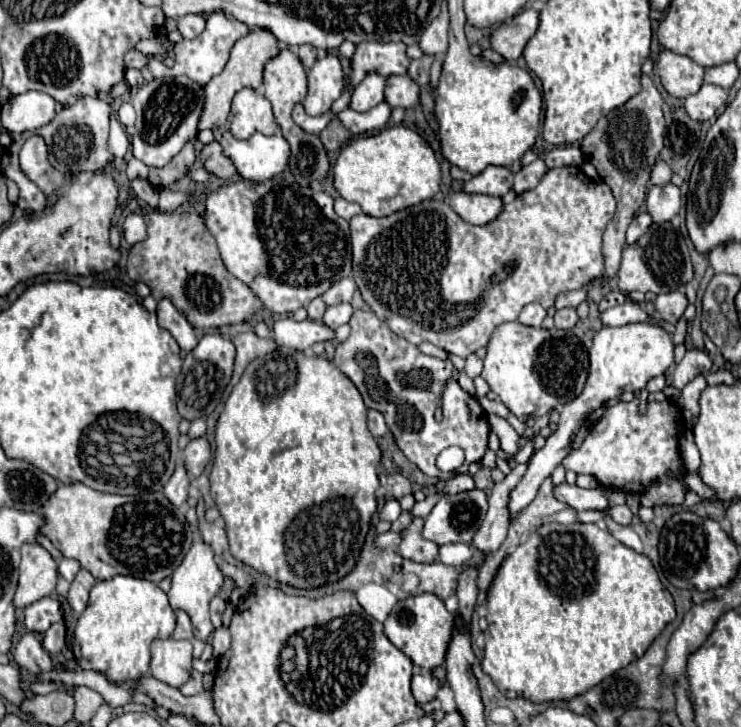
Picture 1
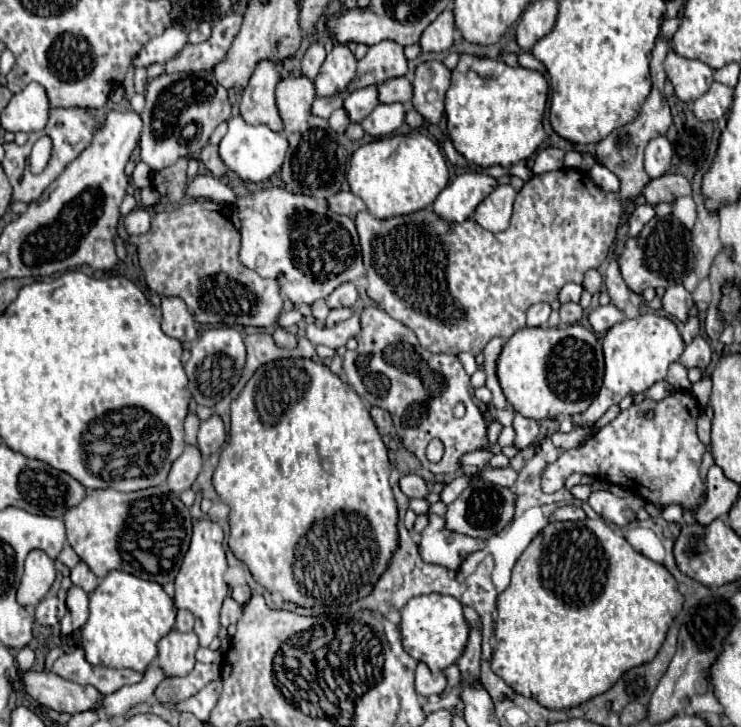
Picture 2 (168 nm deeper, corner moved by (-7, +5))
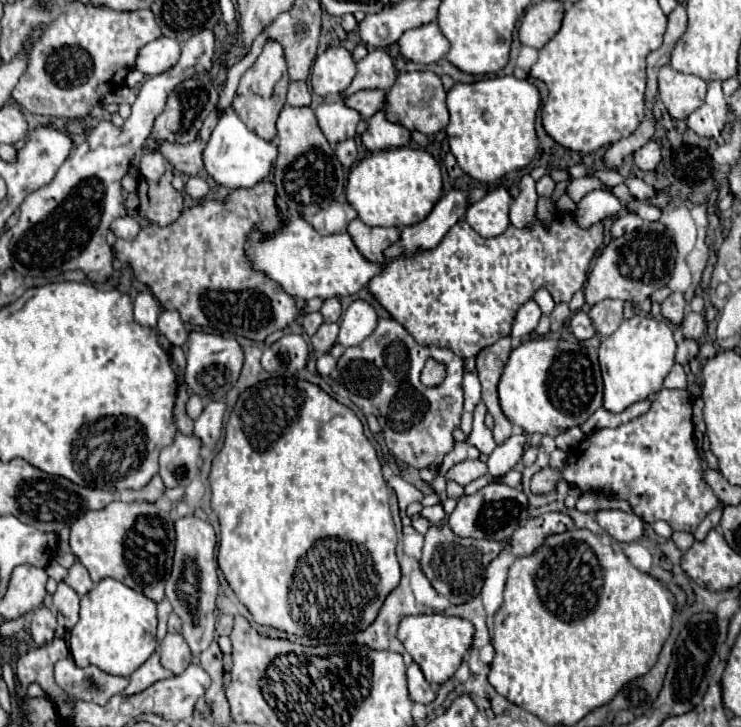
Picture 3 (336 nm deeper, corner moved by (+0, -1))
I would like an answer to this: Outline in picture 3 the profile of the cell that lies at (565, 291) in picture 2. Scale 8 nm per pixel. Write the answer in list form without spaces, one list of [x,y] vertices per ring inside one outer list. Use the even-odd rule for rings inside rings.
[[[538,289],[536,293],[534,293],[534,299],[538,301],[538,305],[540,305],[541,311],[544,311],[546,315],[551,313],[554,309],[554,300],[551,295],[548,295],[544,289]]]

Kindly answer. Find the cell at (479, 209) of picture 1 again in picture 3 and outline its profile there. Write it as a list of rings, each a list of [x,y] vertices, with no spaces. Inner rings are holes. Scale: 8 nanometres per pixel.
[[[498,187],[486,193],[486,197],[482,197],[478,203],[468,207],[466,221],[482,237],[498,237],[510,225],[508,209],[510,209],[510,195],[504,187]]]

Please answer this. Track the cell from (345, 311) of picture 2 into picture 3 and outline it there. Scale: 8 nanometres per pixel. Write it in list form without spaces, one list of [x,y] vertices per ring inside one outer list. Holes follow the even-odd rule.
[[[322,323],[320,329],[316,331],[316,335],[312,335],[310,343],[316,353],[330,353],[330,349],[336,343],[336,337],[338,337],[338,325],[336,323]]]

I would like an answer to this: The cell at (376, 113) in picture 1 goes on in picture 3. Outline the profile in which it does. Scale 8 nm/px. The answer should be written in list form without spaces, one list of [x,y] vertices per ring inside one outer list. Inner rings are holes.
[[[378,111],[374,117],[368,119],[368,131],[362,133],[362,145],[368,151],[384,151],[384,149],[396,149],[404,147],[412,141],[410,131],[402,129],[402,125],[394,125],[382,117],[382,111]]]

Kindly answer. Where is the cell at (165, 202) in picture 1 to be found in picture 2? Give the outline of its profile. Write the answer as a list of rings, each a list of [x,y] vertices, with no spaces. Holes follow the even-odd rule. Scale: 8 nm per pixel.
[[[197,175],[187,187],[187,197],[209,199],[209,201],[215,201],[215,203],[221,203],[221,205],[229,205],[229,203],[235,201],[237,195],[225,183],[221,183],[215,177]]]

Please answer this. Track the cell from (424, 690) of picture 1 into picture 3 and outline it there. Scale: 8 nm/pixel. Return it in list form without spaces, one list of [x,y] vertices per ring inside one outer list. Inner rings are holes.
[[[410,663],[408,667],[408,691],[410,691],[412,701],[416,703],[428,705],[436,699],[436,687],[424,679],[418,663]]]

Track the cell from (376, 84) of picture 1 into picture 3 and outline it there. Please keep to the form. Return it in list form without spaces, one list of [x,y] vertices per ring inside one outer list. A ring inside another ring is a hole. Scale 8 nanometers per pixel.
[[[320,103],[314,111],[316,121],[330,145],[356,135],[356,125],[362,119],[358,111],[346,107],[344,103]]]

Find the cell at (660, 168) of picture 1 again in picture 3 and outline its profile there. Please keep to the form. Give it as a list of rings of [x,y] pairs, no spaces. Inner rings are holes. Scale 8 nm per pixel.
[[[648,141],[644,147],[634,151],[634,163],[642,171],[654,171],[660,163],[660,145],[656,141]]]

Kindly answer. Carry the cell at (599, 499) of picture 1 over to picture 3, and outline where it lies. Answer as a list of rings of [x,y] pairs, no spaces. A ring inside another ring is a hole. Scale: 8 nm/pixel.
[[[618,509],[602,511],[602,513],[596,513],[596,521],[602,529],[608,531],[610,537],[614,537],[620,543],[632,543],[646,535],[644,521],[634,513],[626,513]]]

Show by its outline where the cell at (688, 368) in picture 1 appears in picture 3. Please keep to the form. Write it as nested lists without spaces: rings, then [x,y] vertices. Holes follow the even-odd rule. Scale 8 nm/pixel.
[[[684,339],[678,343],[678,351],[676,351],[676,361],[680,365],[688,365],[694,357],[698,355],[698,343],[694,339]]]

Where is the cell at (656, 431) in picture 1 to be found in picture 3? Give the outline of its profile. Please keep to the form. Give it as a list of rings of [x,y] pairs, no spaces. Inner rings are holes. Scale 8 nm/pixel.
[[[662,389],[652,397],[650,409],[620,425],[616,429],[598,429],[592,431],[576,449],[568,453],[568,461],[564,469],[546,467],[532,477],[532,491],[544,495],[556,487],[558,481],[566,481],[576,485],[582,493],[614,493],[616,499],[624,499],[630,503],[632,511],[642,517],[646,523],[654,523],[658,519],[666,521],[674,531],[692,533],[700,521],[714,509],[720,509],[724,503],[714,495],[712,487],[704,481],[704,469],[698,461],[698,451],[694,443],[694,425],[692,425],[692,395],[688,389]]]

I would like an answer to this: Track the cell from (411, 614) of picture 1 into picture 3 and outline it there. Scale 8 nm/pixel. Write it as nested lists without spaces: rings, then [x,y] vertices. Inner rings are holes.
[[[442,613],[404,617],[398,627],[398,639],[412,655],[412,659],[420,665],[422,673],[426,673],[426,681],[430,681],[432,685],[442,685],[454,677],[466,651],[472,647],[474,625],[470,625],[470,621],[466,619],[450,617]]]

